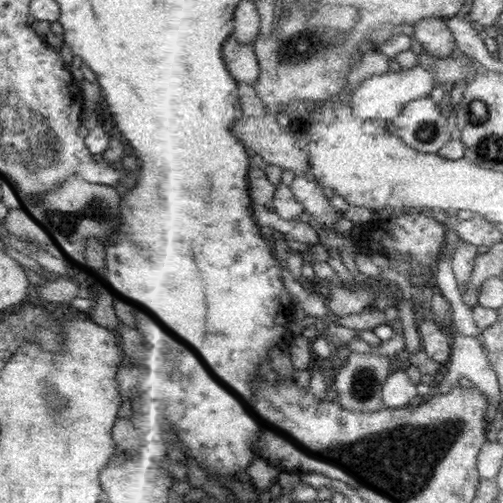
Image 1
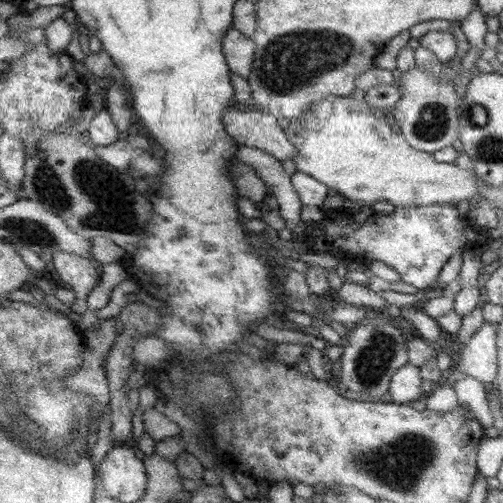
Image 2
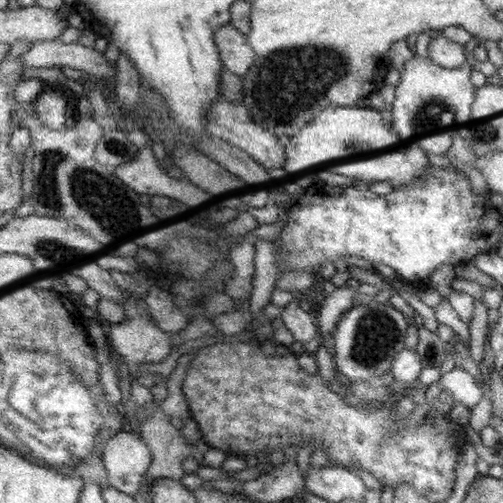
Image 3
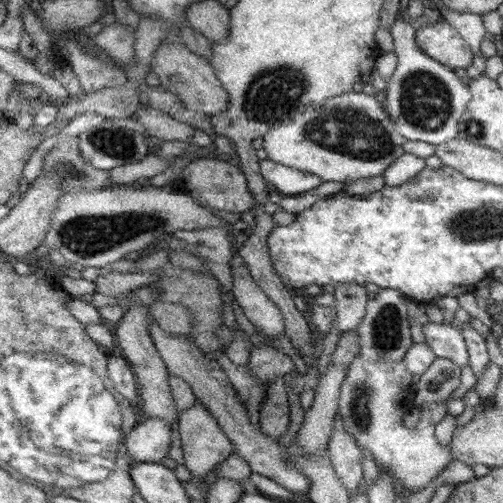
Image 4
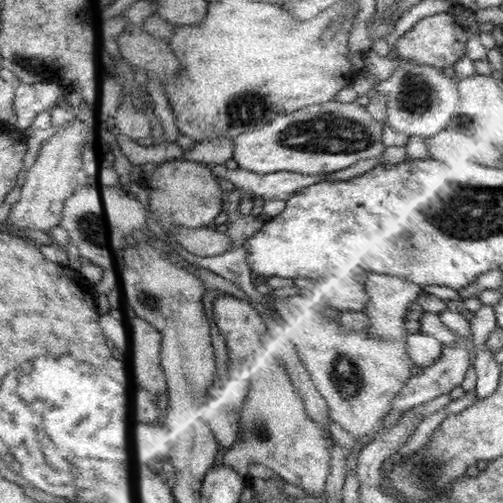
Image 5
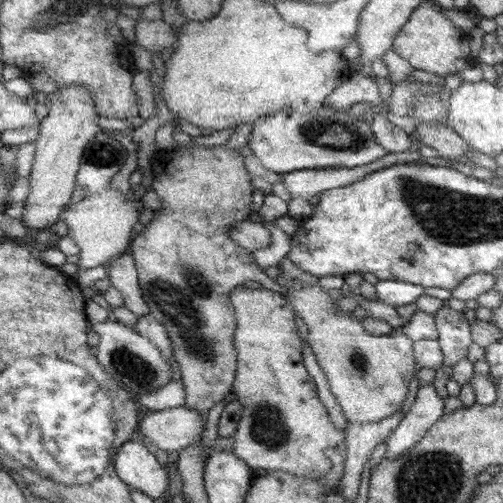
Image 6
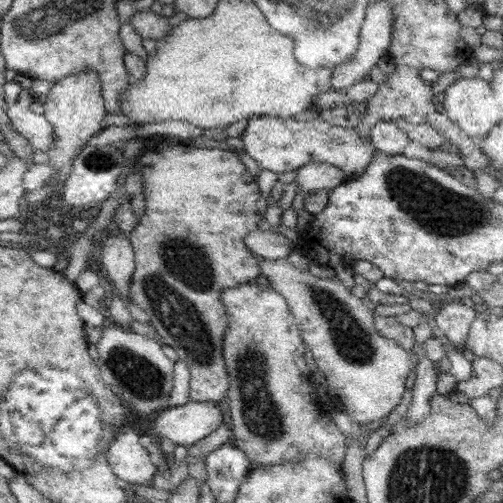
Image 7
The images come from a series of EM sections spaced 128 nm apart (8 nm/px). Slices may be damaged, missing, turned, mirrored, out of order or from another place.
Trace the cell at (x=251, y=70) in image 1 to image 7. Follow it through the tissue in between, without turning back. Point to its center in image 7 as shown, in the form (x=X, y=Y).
(x=198, y=0)

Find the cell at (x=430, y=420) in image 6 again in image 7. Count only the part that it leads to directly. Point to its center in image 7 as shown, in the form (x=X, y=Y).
(x=425, y=384)

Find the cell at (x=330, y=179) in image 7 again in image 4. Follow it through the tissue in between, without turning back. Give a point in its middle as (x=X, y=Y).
(x=291, y=183)

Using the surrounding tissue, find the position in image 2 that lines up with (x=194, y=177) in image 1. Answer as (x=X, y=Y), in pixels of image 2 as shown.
(x=201, y=175)

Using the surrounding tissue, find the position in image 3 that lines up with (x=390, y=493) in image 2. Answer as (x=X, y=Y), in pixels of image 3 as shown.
(x=388, y=486)

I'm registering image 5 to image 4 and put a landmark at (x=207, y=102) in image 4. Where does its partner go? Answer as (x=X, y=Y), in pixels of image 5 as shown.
(x=185, y=105)

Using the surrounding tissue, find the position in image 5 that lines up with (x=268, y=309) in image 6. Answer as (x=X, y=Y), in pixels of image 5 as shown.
(x=241, y=311)

